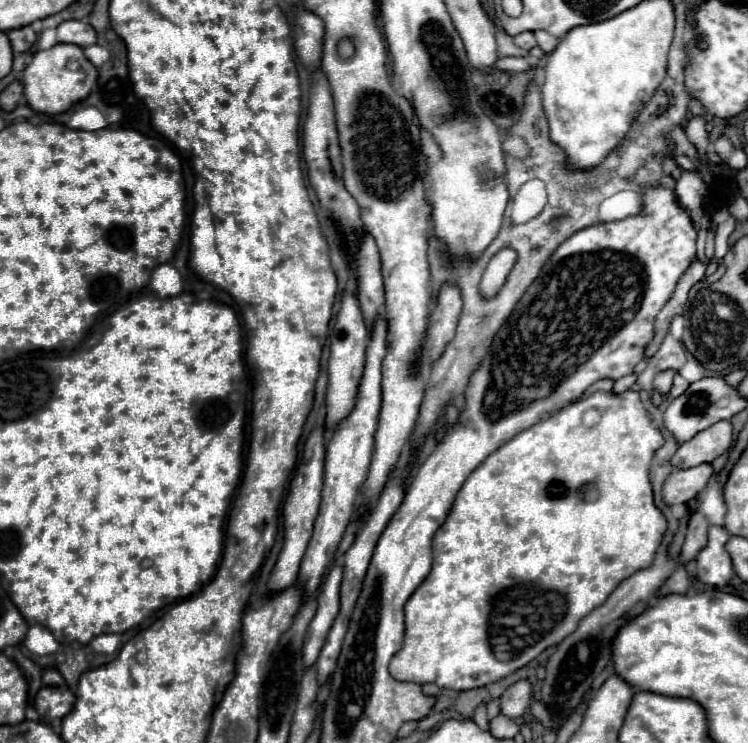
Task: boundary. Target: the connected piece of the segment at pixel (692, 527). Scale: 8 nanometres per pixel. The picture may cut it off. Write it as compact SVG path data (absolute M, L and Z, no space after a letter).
M692 513L690 517L690 525L688 525L688 535L682 547L682 555L680 559L684 563L696 559L698 551L702 551L702 547L706 547L706 533L708 533L708 521L702 513Z

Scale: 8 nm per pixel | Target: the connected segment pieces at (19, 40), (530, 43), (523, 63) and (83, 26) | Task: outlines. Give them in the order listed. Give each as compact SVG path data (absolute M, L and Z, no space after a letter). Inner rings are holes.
M30 25L20 27L20 29L14 29L14 31L8 33L8 39L10 39L14 51L28 51L28 49L34 45L36 37L38 37L38 35L34 33L34 29L32 29Z
M526 31L526 33L520 33L520 35L516 35L516 37L514 37L514 43L516 43L518 47L526 49L526 51L530 51L532 47L536 47L536 39L534 39L534 35L532 35L530 31Z
M500 57L498 63L494 63L494 71L510 71L510 73L516 73L516 71L528 71L528 69L530 69L528 59Z
M70 19L58 25L58 41L60 43L72 43L78 47L88 47L96 43L96 31L90 23L86 21L78 21L78 19Z

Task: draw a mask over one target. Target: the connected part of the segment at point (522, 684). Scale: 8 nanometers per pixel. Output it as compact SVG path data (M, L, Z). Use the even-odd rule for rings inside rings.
M518 681L514 685L510 685L504 695L500 697L500 713L510 717L510 719L516 719L516 717L522 717L530 705L530 683L528 681Z

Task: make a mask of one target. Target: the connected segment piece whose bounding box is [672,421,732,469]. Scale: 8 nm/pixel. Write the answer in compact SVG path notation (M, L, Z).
M718 421L708 429L694 435L690 441L682 443L672 457L674 467L694 467L700 463L712 463L716 457L726 453L732 445L732 423Z

